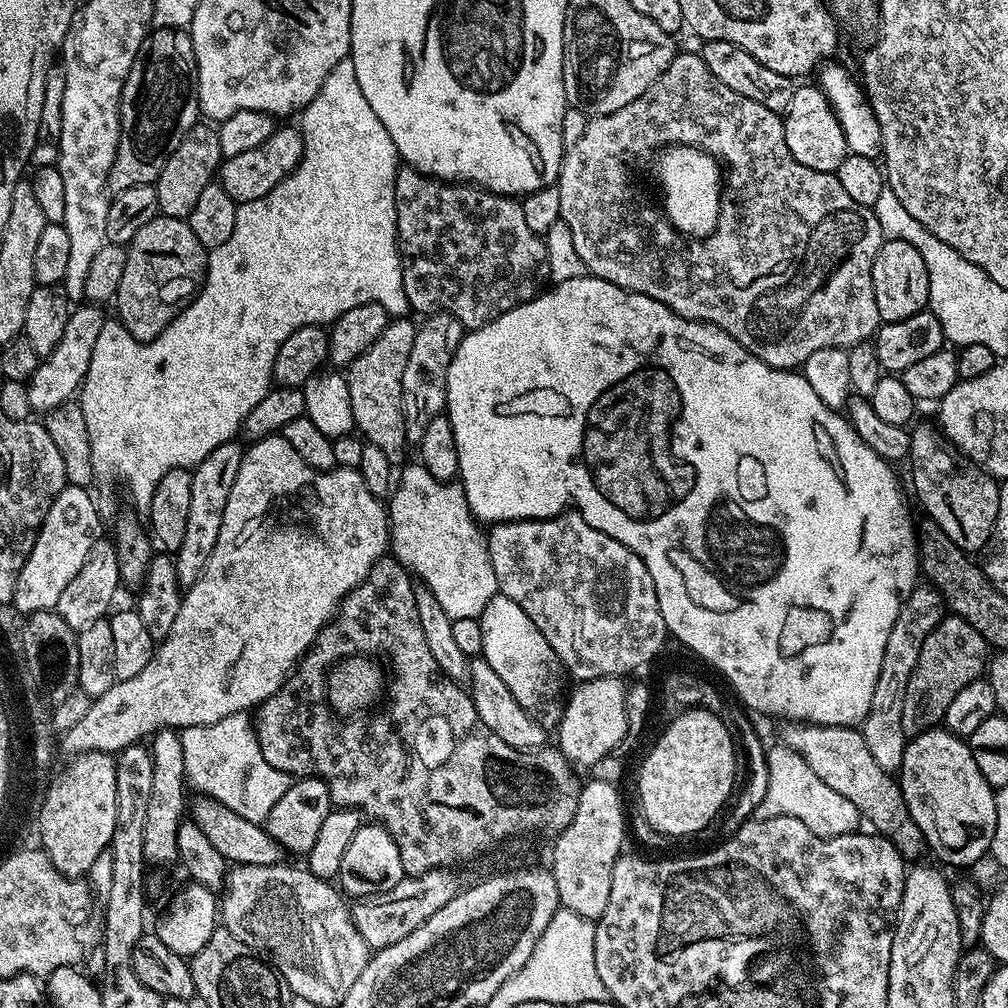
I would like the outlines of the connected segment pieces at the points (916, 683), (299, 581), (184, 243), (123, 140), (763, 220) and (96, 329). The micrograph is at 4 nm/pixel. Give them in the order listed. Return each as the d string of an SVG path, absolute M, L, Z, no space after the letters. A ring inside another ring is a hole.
M945 615L940 625L922 642L917 665L907 683L901 718L906 736L911 738L937 727L943 721L950 702L954 702L954 697L958 695L958 690L985 675L989 659L990 646L982 634L978 634L978 630L974 630L974 626L962 617Z
M273 434L264 439L257 439L255 442L247 445L244 457L242 458L242 466L238 466L238 478L234 478L234 486L230 486L230 498L226 498L226 514L222 514L222 530L218 530L218 542L214 542L214 550L210 550L210 558L206 562L206 566L202 570L202 574L198 578L198 582L194 582L192 587L183 593L180 609L178 610L178 618L174 618L174 626L170 626L170 634L165 640L159 641L155 645L150 662L146 662L146 667L142 669L142 674L134 674L134 678L126 678L125 680L116 680L108 690L101 696L93 699L86 714L74 726L71 726L67 732L63 733L58 740L58 752L64 755L64 758L71 758L74 756L81 756L83 752L107 752L109 754L117 754L123 751L124 748L132 745L139 745L145 738L151 737L153 734L160 731L162 728L175 728L183 730L188 727L204 727L210 723L217 723L222 718L228 718L231 715L239 712L248 712L255 709L263 700L270 698L270 694L274 694L283 684L288 680L289 676L296 671L300 659L307 654L308 649L311 648L312 643L318 638L318 634L326 627L328 621L335 617L341 602L360 583L367 578L370 570L380 559L389 551L390 548L390 529L388 526L388 509L385 501L381 497L370 494L370 486L366 486L366 482L362 478L362 474L355 468L334 467L329 472L319 472L310 466L306 466L306 462L302 462L302 458L298 458L298 450L294 450L294 446L290 446L290 442L284 440L283 435Z
M161 215L146 222L146 226L142 226L142 230L134 234L126 247L126 266L123 267L122 280L114 297L115 315L134 340L153 340L196 297L208 272L208 252L202 242L194 238L194 230L190 230L187 219L179 220Z
M156 28L145 36L120 95L120 141L110 166L108 188L113 193L139 184L155 184L166 158L198 123L196 55L191 35L178 28Z
M681 51L675 56L670 66L666 66L666 70L662 70L658 79L649 86L646 94L634 98L630 106L622 106L622 110L614 110L614 114L591 117L581 140L574 142L574 146L566 149L564 160L560 163L560 177L554 186L559 196L562 197L560 218L566 222L566 226L570 226L570 235L574 237L574 247L578 249L584 267L591 275L619 288L624 288L628 292L646 294L665 304L677 316L685 316L688 320L699 320L702 324L713 324L726 330L730 338L734 338L743 348L750 350L750 354L762 358L762 362L766 362L772 368L799 369L806 362L806 358L810 358L810 354L815 354L817 350L827 348L851 350L857 344L871 341L882 323L878 314L878 302L874 302L872 267L874 258L880 247L884 245L886 237L884 231L880 229L875 211L860 205L859 202L854 202L854 198L850 198L850 194L842 190L842 182L838 182L835 172L810 170L810 166L802 166L802 162L798 162L786 146L781 113L766 110L762 102L754 102L754 98L742 98L742 94L730 90L730 86L718 82L718 78L710 74L710 66L706 66L704 59L695 51ZM673 144L689 144L692 148L701 148L702 151L715 156L726 169L720 194L718 226L709 236L692 239L681 236L663 211L657 205L655 208L644 197L643 190L632 181L631 164L635 162L636 156L644 156L652 151L655 153Z
M85 303L83 306L71 313L66 322L66 330L62 330L62 338L58 346L49 356L39 361L37 369L34 370L32 379L28 385L28 405L33 413L47 414L58 406L69 403L79 393L80 386L86 378L86 370L90 370L90 354L94 354L94 342L98 342L98 333L102 331L106 316L95 303Z

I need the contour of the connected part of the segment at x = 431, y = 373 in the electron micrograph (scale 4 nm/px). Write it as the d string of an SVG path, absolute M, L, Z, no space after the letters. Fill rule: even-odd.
M446 312L429 315L425 320L428 321L416 329L414 347L410 349L406 371L402 373L402 414L406 422L406 438L412 446L419 445L422 434L426 434L426 426L445 411L446 374L466 331L464 325Z

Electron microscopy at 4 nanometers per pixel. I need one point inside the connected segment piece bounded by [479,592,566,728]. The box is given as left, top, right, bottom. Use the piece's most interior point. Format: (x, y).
(515, 648)

